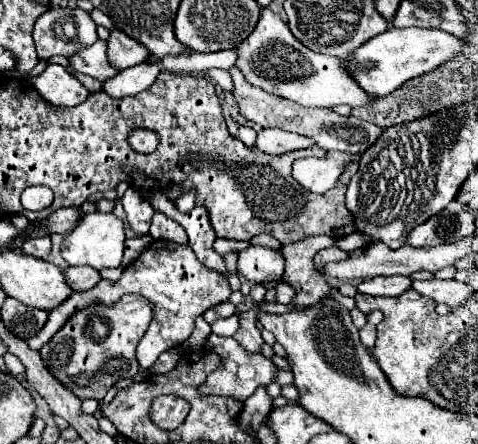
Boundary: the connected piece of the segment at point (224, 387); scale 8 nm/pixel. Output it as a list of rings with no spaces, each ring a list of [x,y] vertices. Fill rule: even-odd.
[[[211,334],[207,348],[223,356],[223,368],[217,368],[211,376],[207,376],[205,384],[199,388],[199,396],[231,396],[235,400],[247,400],[257,386],[267,386],[275,382],[279,374],[279,368],[271,360],[261,354],[251,354],[243,350],[243,346],[235,338],[221,338],[217,334]]]

